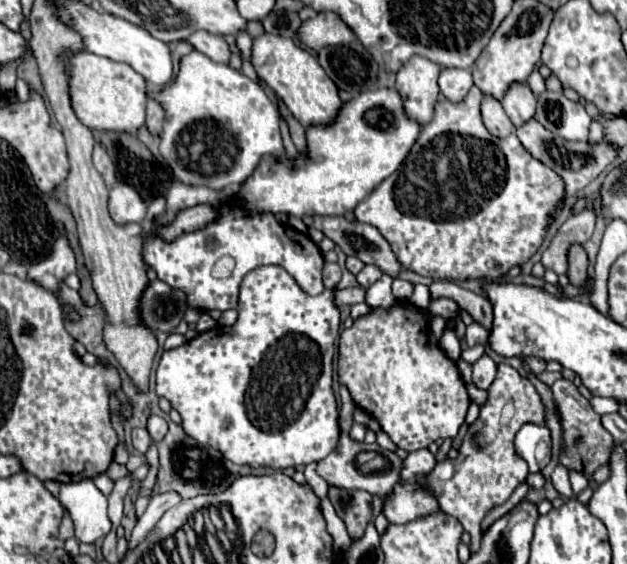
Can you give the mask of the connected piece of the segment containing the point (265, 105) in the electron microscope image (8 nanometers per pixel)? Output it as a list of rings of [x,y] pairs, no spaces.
[[[192,50],[182,58],[178,78],[172,84],[150,92],[150,96],[156,98],[166,110],[164,132],[160,136],[160,154],[166,158],[174,178],[184,184],[208,186],[214,190],[222,190],[230,184],[242,186],[258,168],[262,156],[270,154],[276,160],[284,160],[284,144],[278,130],[280,126],[276,106],[268,100],[268,96],[254,80],[230,68],[228,64],[218,64],[214,60],[208,60],[208,56]]]

